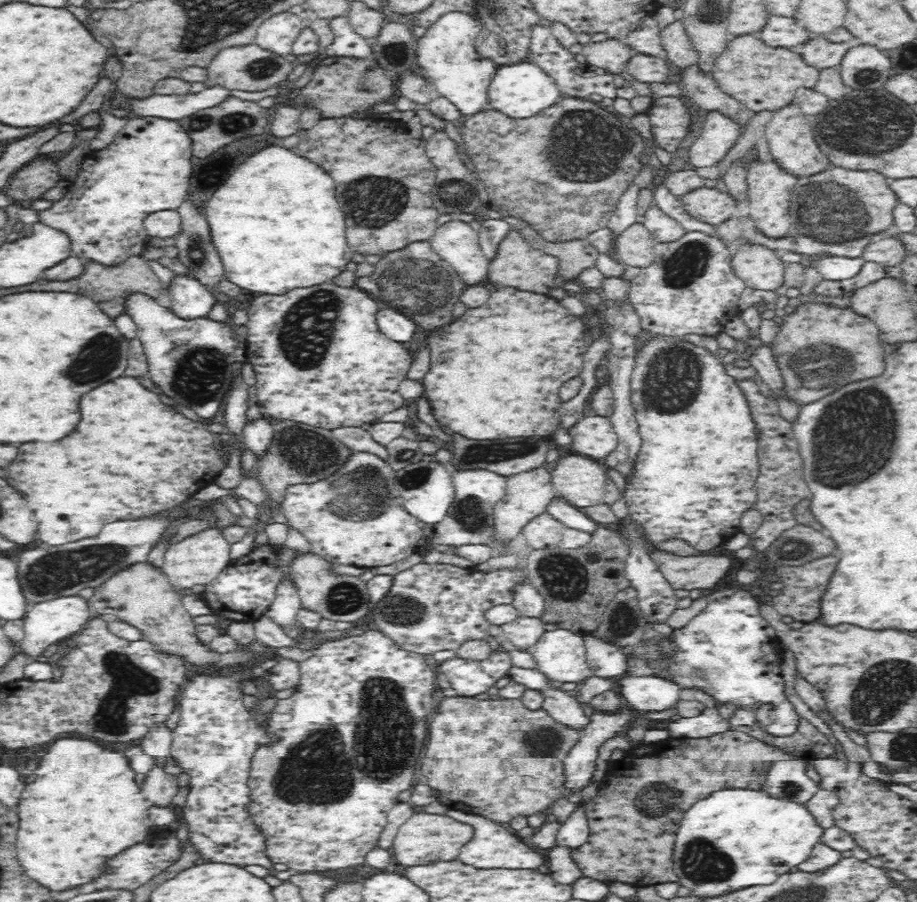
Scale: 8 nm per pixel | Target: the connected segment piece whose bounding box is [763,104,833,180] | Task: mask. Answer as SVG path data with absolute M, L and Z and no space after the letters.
M796 104L788 105L779 111L773 112L765 126L763 138L769 146L772 162L776 163L780 170L787 175L796 177L796 180L808 180L808 176L818 176L833 167L827 156L817 146L813 139L812 127L809 119L804 117L800 107Z

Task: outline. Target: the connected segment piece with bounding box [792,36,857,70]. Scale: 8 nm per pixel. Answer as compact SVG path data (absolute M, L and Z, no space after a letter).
M814 37L804 46L792 48L796 54L800 54L808 66L814 66L818 70L832 69L840 66L844 55L855 46L855 42L833 43L826 39Z

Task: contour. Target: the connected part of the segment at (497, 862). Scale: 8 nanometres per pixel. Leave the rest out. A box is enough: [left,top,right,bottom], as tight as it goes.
[448,810,545,871]

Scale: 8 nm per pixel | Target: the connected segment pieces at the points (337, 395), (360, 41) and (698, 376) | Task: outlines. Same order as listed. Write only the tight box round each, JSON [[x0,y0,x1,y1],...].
[[246,284,412,429],[325,16,371,57],[625,337,759,554]]

